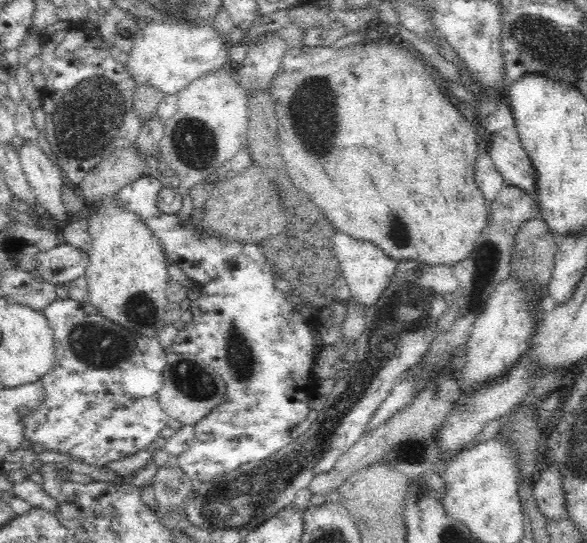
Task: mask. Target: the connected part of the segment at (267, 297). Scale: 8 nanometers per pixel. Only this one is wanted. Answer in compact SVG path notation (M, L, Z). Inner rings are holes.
M146 174L121 188L115 194L115 202L122 210L132 212L146 223L160 241L168 262L180 267L188 278L188 284L202 292L189 306L191 322L178 330L170 348L178 354L196 356L216 370L226 383L227 399L193 426L193 443L173 461L192 481L208 482L238 469L242 464L267 458L293 441L290 429L307 419L311 410L310 398L317 396L312 369L323 346L316 323L302 319L299 306L289 302L286 294L274 287L278 275L268 264L259 244L226 242L219 235L203 230L199 222L194 224L190 218L181 222L176 214L162 212L157 207L160 187L159 178Z

